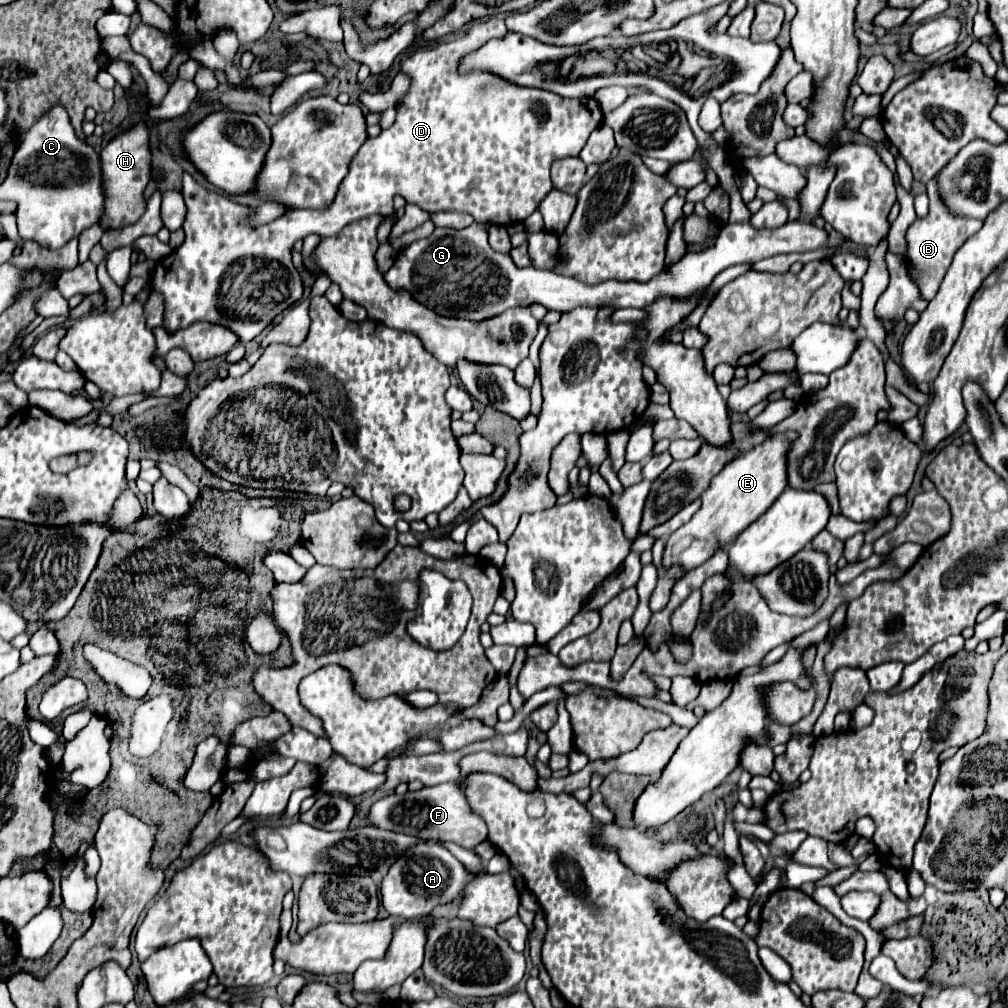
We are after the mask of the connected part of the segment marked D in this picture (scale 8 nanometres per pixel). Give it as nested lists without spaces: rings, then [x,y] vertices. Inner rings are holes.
[[[499,15],[487,21],[471,23],[467,33],[455,41],[437,45],[433,49],[417,49],[397,65],[397,73],[409,77],[409,91],[395,103],[395,123],[381,131],[375,139],[367,139],[349,163],[349,173],[341,181],[333,203],[325,209],[297,209],[287,211],[269,225],[251,229],[241,221],[249,209],[231,199],[207,191],[191,175],[183,175],[183,199],[187,215],[183,221],[185,241],[157,263],[151,285],[153,291],[165,295],[165,327],[189,327],[195,321],[209,321],[225,325],[235,331],[241,343],[255,339],[283,309],[293,305],[303,295],[301,275],[291,263],[291,247],[297,239],[311,233],[319,237],[337,235],[345,225],[369,215],[391,215],[393,197],[401,195],[407,203],[417,205],[429,213],[435,211],[465,211],[477,223],[513,225],[523,223],[553,189],[549,179],[551,163],[559,157],[577,157],[585,147],[591,131],[603,123],[603,111],[595,97],[563,99],[551,91],[519,87],[493,77],[485,71],[461,73],[461,59],[491,39],[507,35],[504,19]]]

